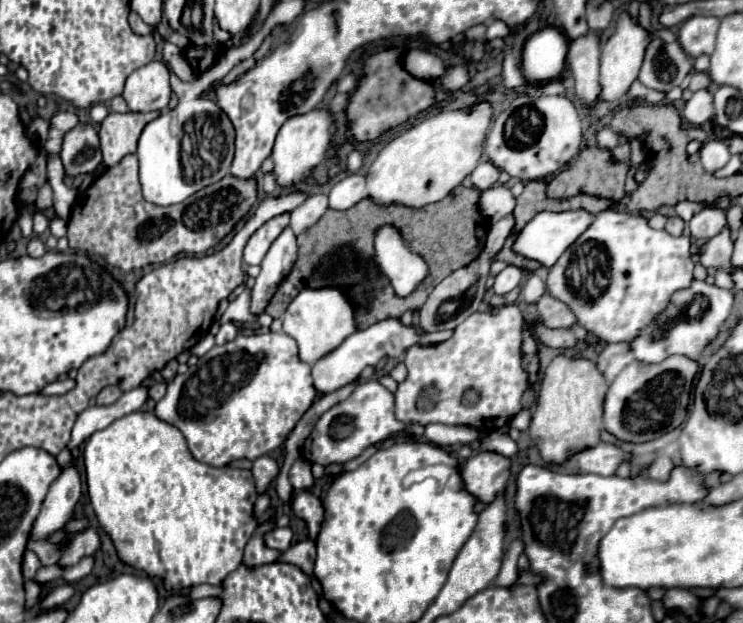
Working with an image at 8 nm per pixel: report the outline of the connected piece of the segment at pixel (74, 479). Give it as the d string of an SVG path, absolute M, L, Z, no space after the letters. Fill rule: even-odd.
M69 463L67 467L63 467L61 475L51 483L41 513L35 519L31 537L45 539L51 533L63 529L65 523L71 519L79 497L81 497L81 477L77 465Z

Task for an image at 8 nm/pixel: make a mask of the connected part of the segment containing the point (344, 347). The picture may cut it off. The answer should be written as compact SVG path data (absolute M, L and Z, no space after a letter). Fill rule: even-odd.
M383 319L383 321L379 321L367 329L355 331L335 351L321 357L313 365L313 383L315 383L319 393L323 393L323 395L333 393L333 391L353 383L367 365L375 367L383 357L399 359L411 345L437 343L437 341L441 341L441 339L439 337L421 337L421 331L415 325L403 325L401 319Z

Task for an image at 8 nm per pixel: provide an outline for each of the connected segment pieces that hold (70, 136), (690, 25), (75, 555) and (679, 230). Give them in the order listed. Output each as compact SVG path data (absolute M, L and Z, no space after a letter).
M81 123L63 137L61 161L65 165L65 173L73 177L79 173L91 173L99 167L99 135L91 123Z
M701 15L691 17L681 25L677 41L681 43L685 53L689 53L691 57L711 55L715 47L717 27L719 27L717 17L701 17Z
M87 529L85 533L77 535L77 539L67 547L67 551L61 555L59 565L67 567L67 565L75 565L81 557L93 555L97 549L101 547L101 537L95 529Z
M671 217L671 219L667 219L665 231L667 231L669 235L679 237L679 235L683 235L683 229L685 229L685 221L683 221L683 219L679 219L679 217Z

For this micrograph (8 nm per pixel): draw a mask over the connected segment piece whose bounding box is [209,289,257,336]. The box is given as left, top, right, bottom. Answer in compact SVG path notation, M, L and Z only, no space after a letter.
M245 289L243 293L237 296L235 301L229 303L228 308L219 320L212 323L209 333L216 335L220 325L226 322L237 322L239 323L255 323L256 317L250 311L251 304L251 290Z

